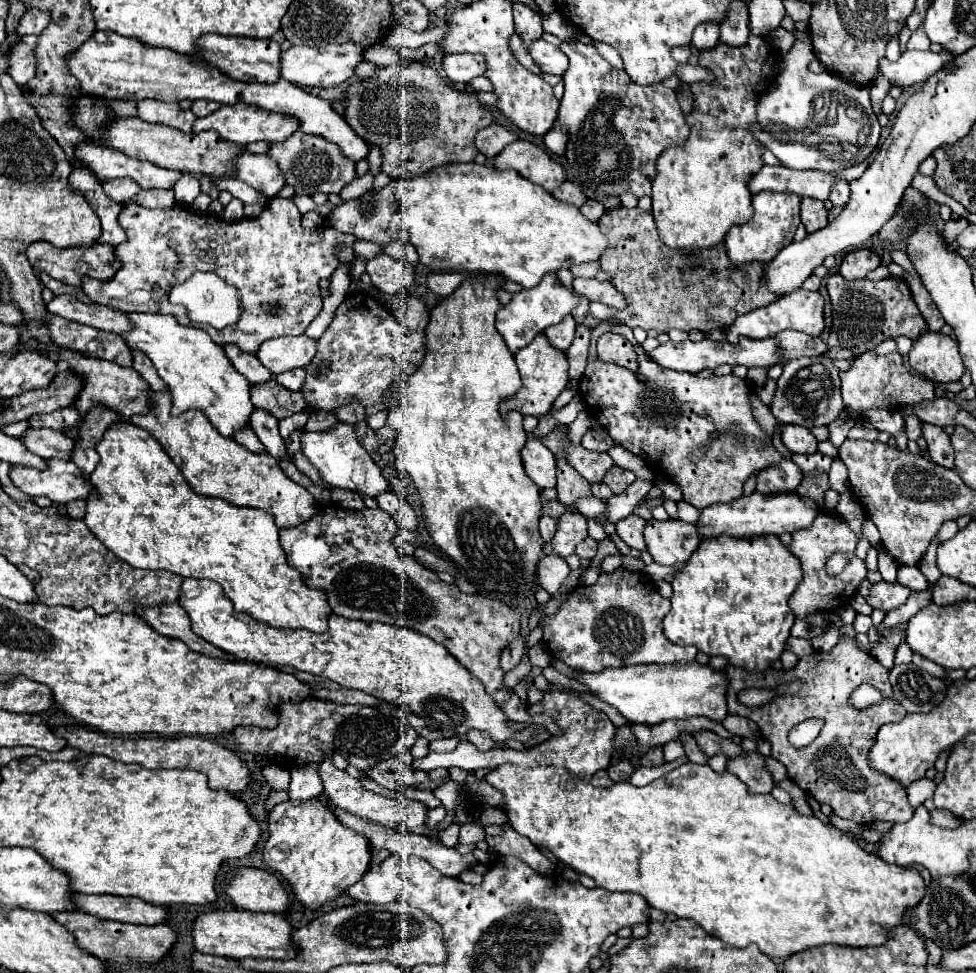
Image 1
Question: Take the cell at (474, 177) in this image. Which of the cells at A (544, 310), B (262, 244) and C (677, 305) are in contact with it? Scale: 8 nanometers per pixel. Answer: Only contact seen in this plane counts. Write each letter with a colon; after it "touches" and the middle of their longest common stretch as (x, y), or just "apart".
A: touches (540, 281)
B: touches (341, 231)
C: touches (605, 237)

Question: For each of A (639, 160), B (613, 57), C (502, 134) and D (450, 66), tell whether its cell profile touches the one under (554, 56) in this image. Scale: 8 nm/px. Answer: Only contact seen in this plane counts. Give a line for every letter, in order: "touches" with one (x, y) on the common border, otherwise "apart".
A: touches (568, 60)
B: apart
C: apart
D: apart

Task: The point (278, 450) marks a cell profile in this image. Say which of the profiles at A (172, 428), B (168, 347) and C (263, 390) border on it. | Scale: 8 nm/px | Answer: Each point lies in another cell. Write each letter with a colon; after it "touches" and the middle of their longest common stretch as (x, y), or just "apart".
A: touches (271, 455)
B: touches (249, 416)
C: touches (268, 412)

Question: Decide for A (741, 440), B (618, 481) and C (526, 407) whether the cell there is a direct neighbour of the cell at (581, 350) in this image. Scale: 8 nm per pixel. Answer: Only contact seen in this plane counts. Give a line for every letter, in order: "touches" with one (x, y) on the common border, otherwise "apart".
A: touches (587, 355)
B: apart
C: touches (568, 366)

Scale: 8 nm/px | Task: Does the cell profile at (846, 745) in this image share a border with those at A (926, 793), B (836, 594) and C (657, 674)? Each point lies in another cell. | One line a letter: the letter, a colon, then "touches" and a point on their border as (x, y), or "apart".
A: touches (907, 799)
B: apart
C: touches (726, 691)

